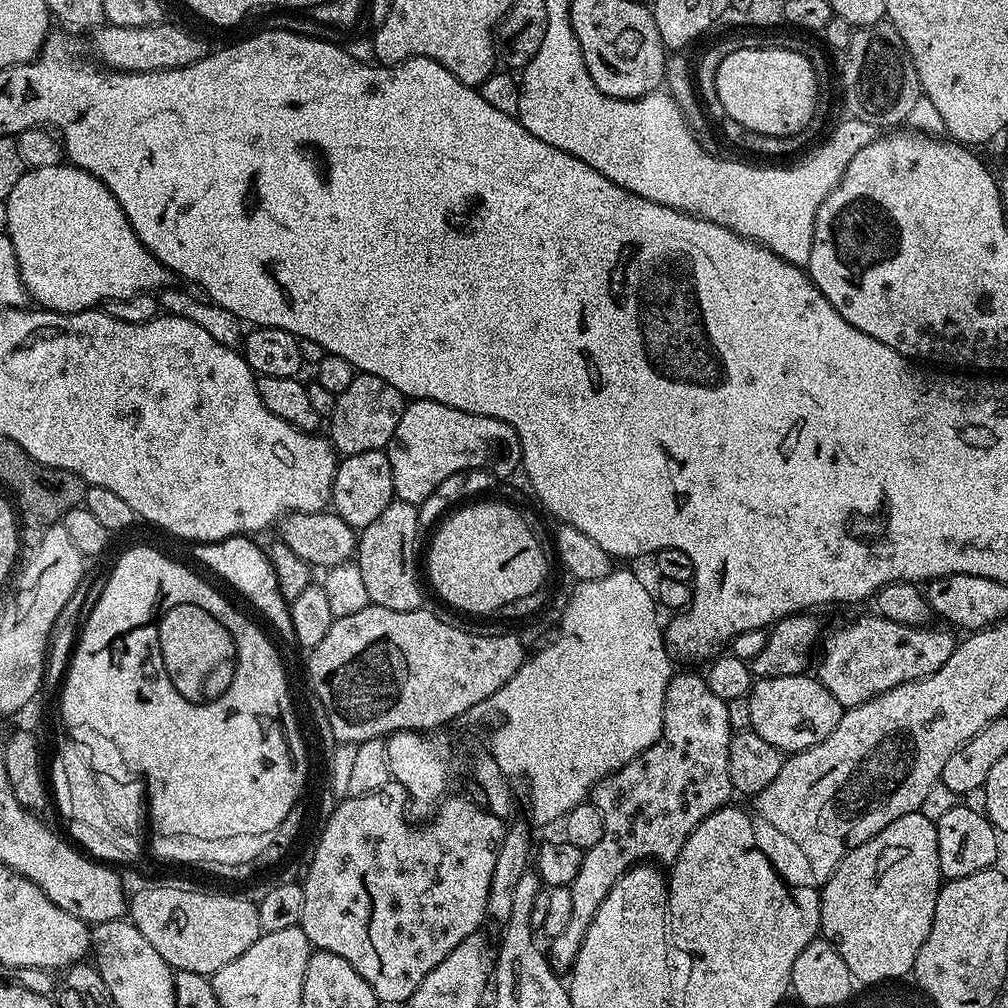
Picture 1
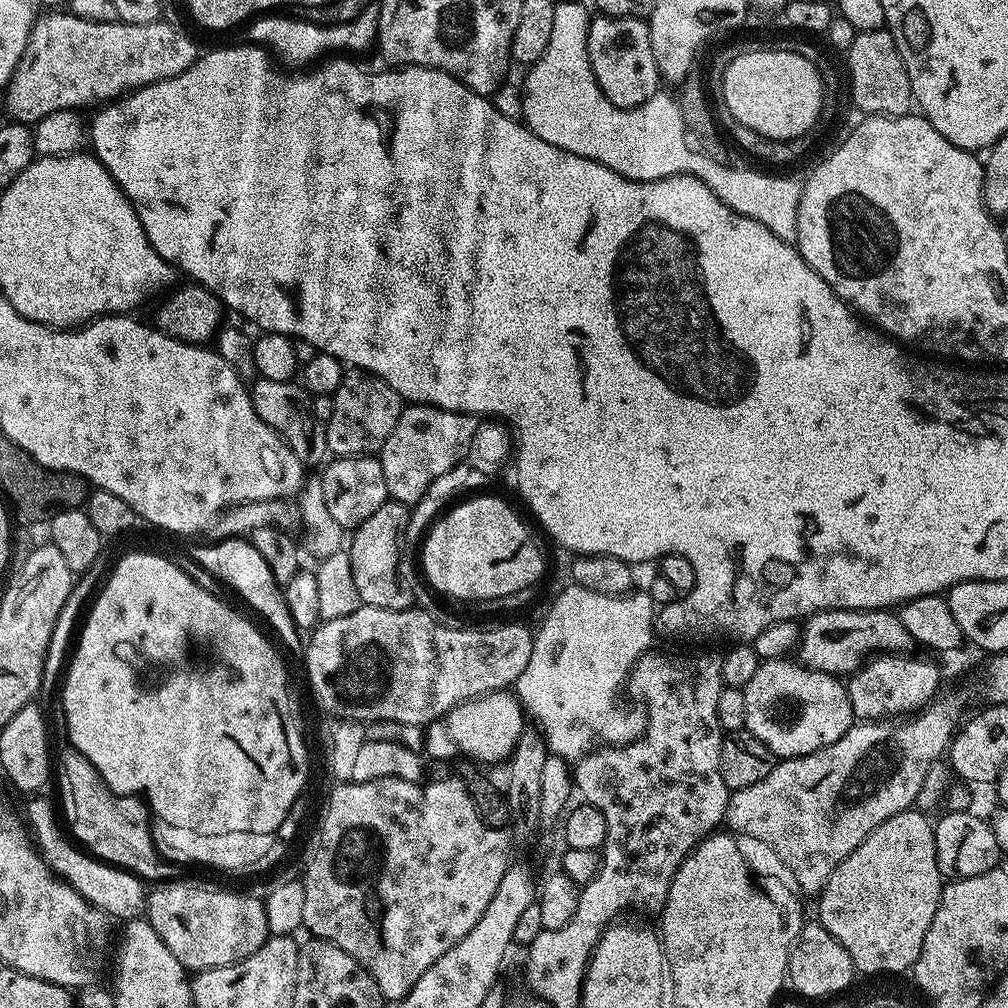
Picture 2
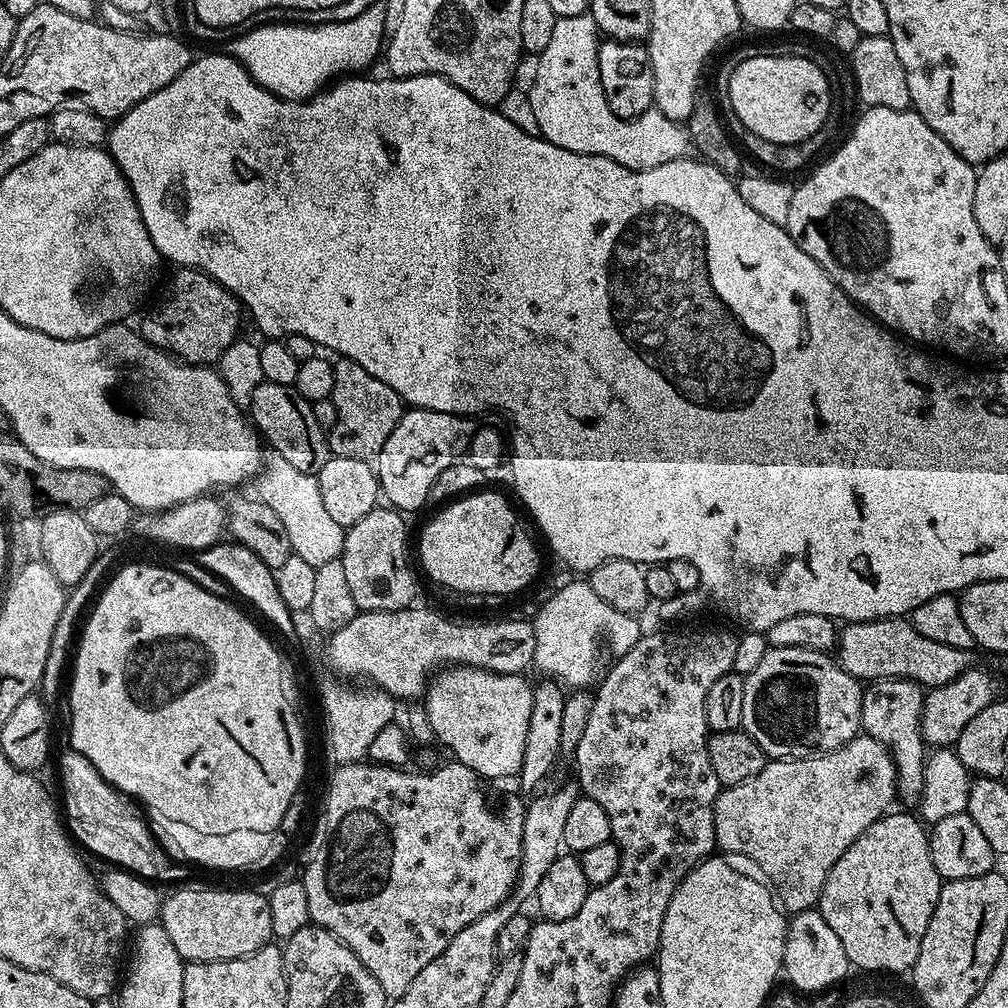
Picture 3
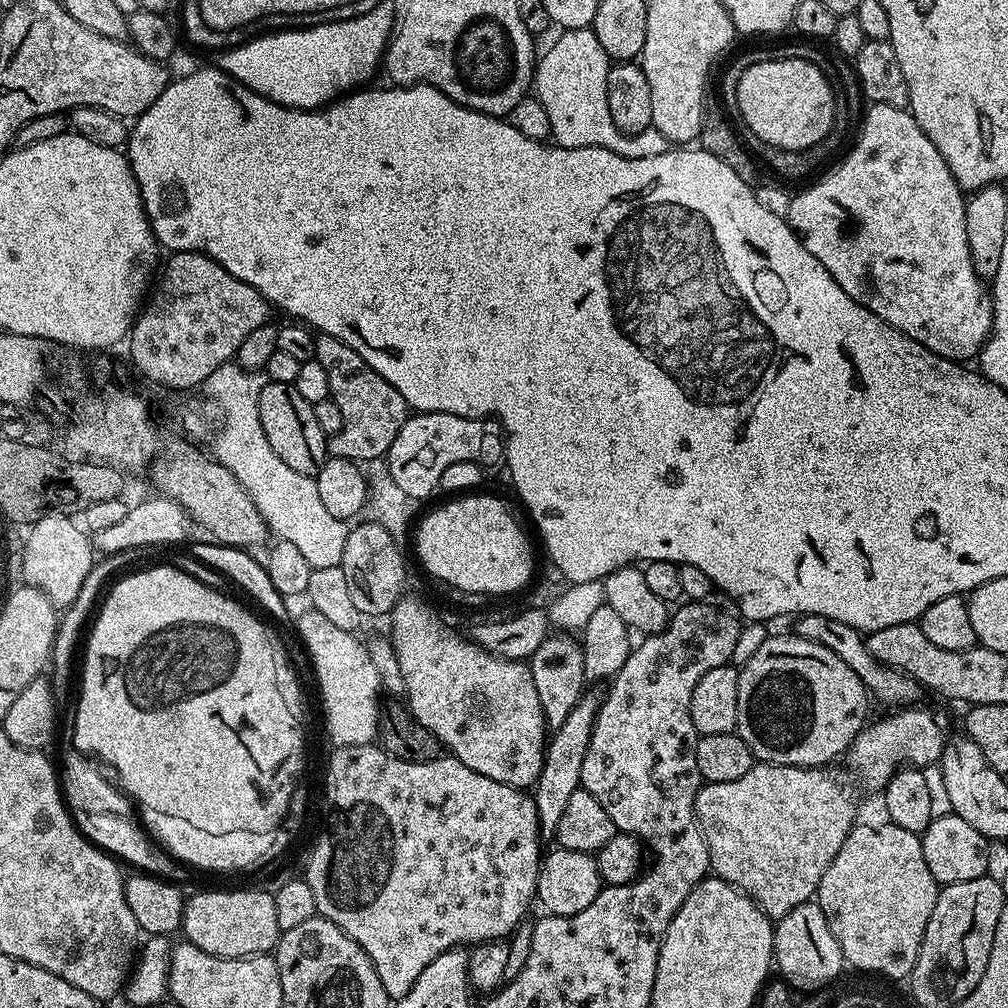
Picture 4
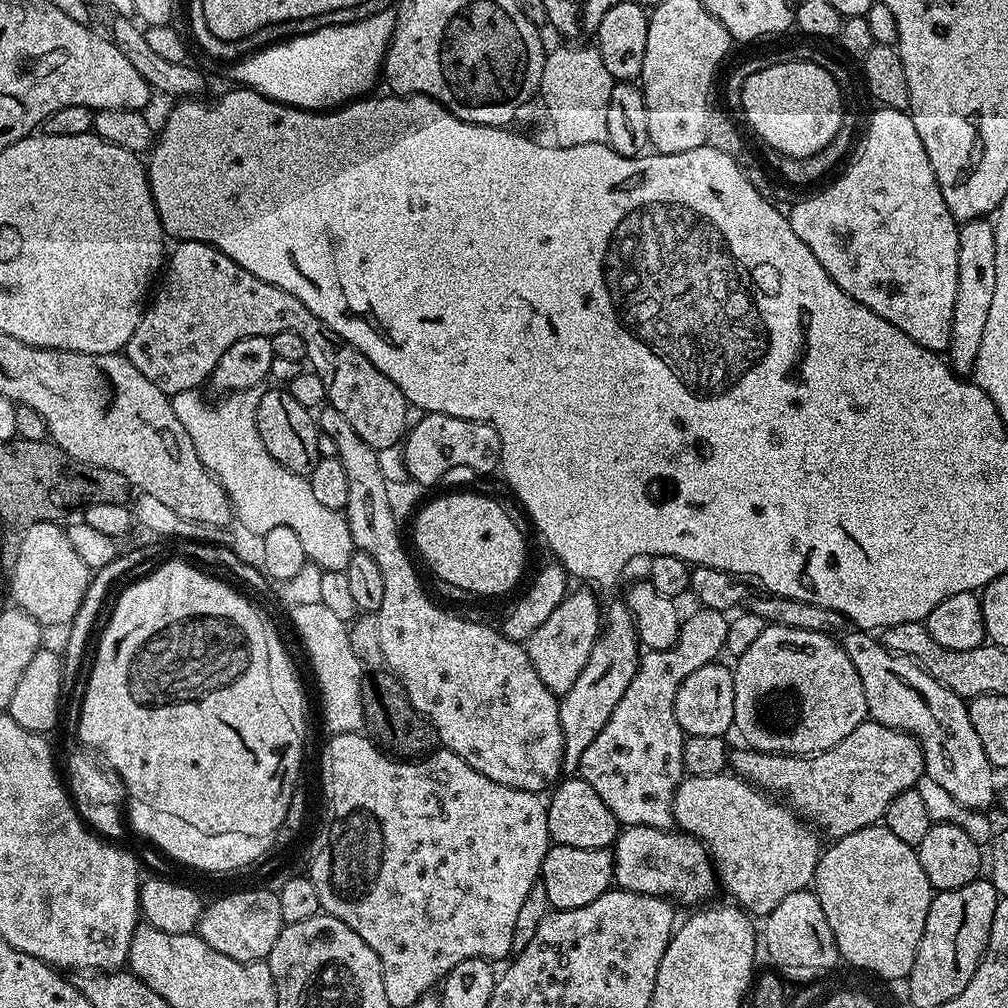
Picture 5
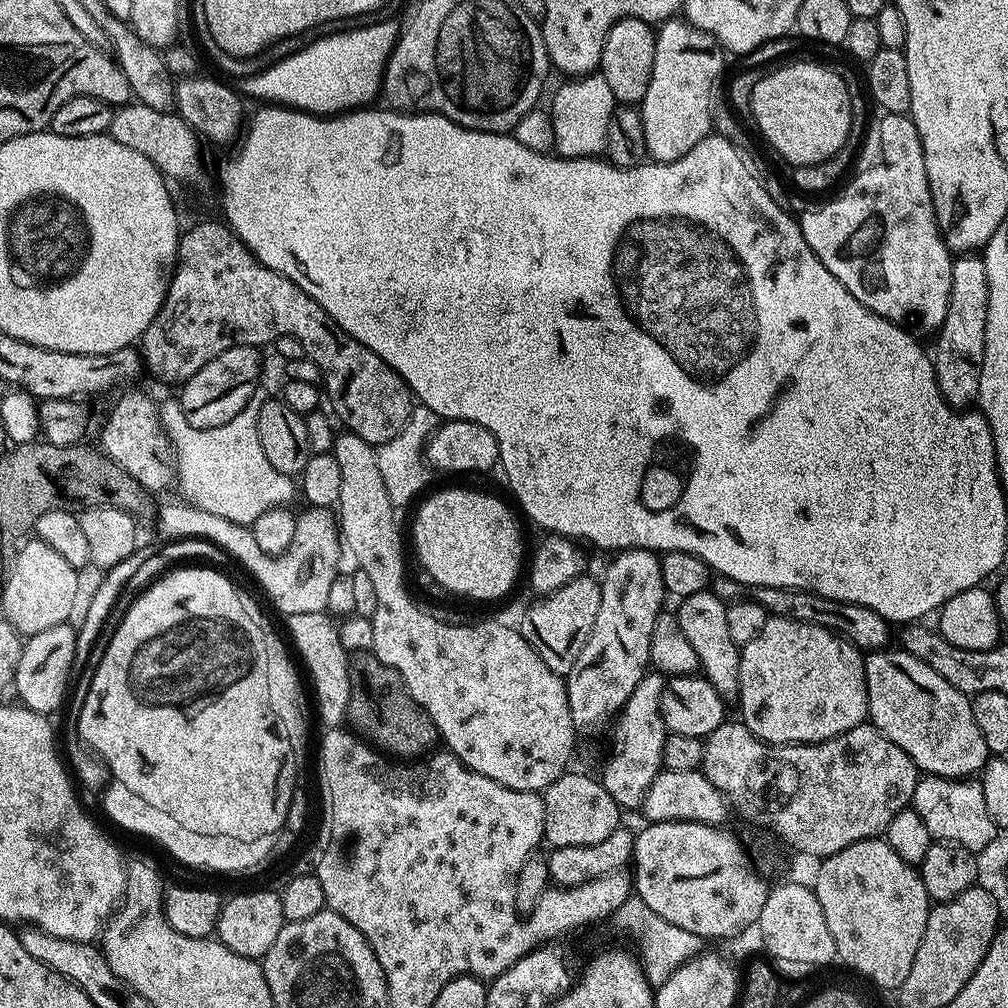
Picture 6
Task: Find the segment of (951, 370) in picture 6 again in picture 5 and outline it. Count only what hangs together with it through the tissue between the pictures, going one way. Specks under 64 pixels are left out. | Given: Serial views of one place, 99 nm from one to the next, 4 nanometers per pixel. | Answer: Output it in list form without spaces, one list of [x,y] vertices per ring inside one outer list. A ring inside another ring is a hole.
[[[991,219],[966,220],[959,225],[958,234],[958,298],[952,315],[952,329],[946,359],[953,372],[967,377],[975,369],[978,346],[986,331],[990,302],[994,299],[994,285],[998,282],[998,254],[996,253],[996,225]]]

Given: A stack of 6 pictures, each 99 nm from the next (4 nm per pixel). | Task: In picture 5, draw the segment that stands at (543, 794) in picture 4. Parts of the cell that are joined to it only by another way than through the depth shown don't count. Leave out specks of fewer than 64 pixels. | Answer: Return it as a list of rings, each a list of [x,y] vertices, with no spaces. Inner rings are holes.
[[[627,603],[607,605],[606,619],[602,631],[596,638],[596,645],[586,658],[586,666],[582,666],[582,674],[578,674],[578,682],[560,700],[560,725],[562,726],[562,742],[564,743],[563,771],[575,773],[582,762],[582,754],[586,754],[590,742],[598,738],[602,726],[614,714],[614,706],[618,706],[618,698],[626,694],[626,686],[634,682],[634,674],[640,665],[642,645],[636,635],[636,622]]]

